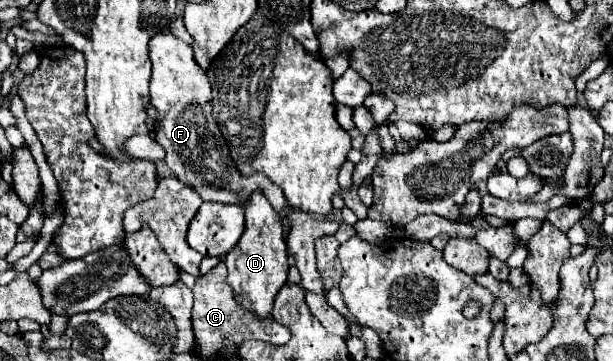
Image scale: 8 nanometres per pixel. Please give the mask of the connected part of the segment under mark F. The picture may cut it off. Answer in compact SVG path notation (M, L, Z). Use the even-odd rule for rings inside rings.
M159 31L159 35L151 37L149 59L153 63L153 77L149 85L151 105L157 109L155 141L165 149L165 163L173 175L193 187L203 201L241 203L255 189L261 189L275 211L287 215L289 207L283 191L279 191L277 185L273 185L265 175L257 173L241 177L235 169L219 125L211 113L211 83L203 69L199 69L193 61L193 49L185 41L177 39L171 31Z

